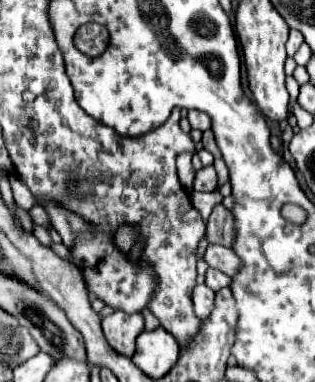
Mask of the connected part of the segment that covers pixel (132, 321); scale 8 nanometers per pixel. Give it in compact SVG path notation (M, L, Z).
M117 310L111 316L105 316L101 324L109 346L121 356L131 358L135 352L135 338L143 332L143 316L139 312L123 314Z

